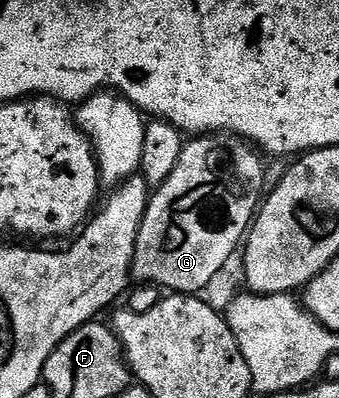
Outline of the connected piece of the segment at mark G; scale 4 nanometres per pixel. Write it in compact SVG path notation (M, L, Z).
M210 134L208 136L199 136L190 139L186 143L183 154L179 154L179 162L175 166L175 170L171 170L171 174L167 178L167 182L163 182L161 187L152 193L149 205L145 211L143 222L139 226L139 234L135 242L135 254L133 255L133 274L132 279L138 285L153 284L162 290L168 290L173 294L197 294L203 286L207 285L212 277L220 269L222 269L223 262L227 261L231 252L243 244L247 233L255 219L255 213L258 211L259 205L262 203L263 195L263 176L265 164L263 163L263 156L254 145L250 144L248 140L234 136L232 134Z

